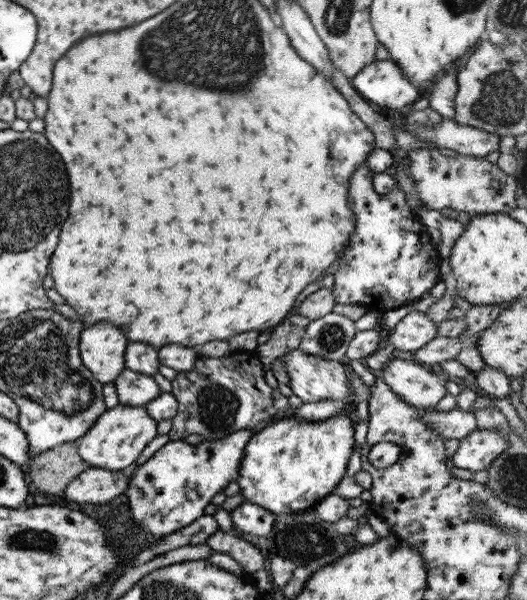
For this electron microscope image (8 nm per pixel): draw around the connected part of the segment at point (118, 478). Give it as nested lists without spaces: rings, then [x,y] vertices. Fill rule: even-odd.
[[[90,467],[67,484],[67,487],[64,489],[65,497],[67,497],[67,503],[77,503],[77,505],[72,505],[74,507],[83,507],[79,503],[99,503],[99,505],[109,503],[109,501],[124,493],[127,487],[127,480],[121,471],[108,471],[97,467]]]

